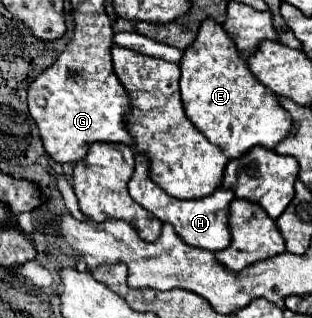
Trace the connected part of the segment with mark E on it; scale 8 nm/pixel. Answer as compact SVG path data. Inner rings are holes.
M205 19L197 39L185 49L179 67L181 99L187 117L207 137L215 137L229 159L241 157L255 145L275 149L277 143L289 135L293 125L291 115L281 107L279 97L251 75L247 61L237 53L237 47L223 25Z

